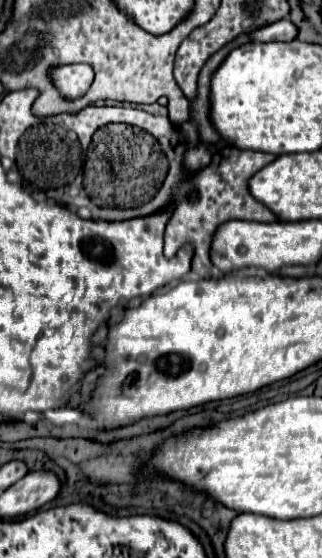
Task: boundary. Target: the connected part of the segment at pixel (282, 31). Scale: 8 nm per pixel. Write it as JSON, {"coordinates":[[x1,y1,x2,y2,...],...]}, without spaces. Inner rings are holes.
{"coordinates":[[284,18,284,20,278,20,278,22,272,22,268,26,262,26,258,30,252,30,248,34,248,38,252,42,290,42,296,38,296,26]]}

